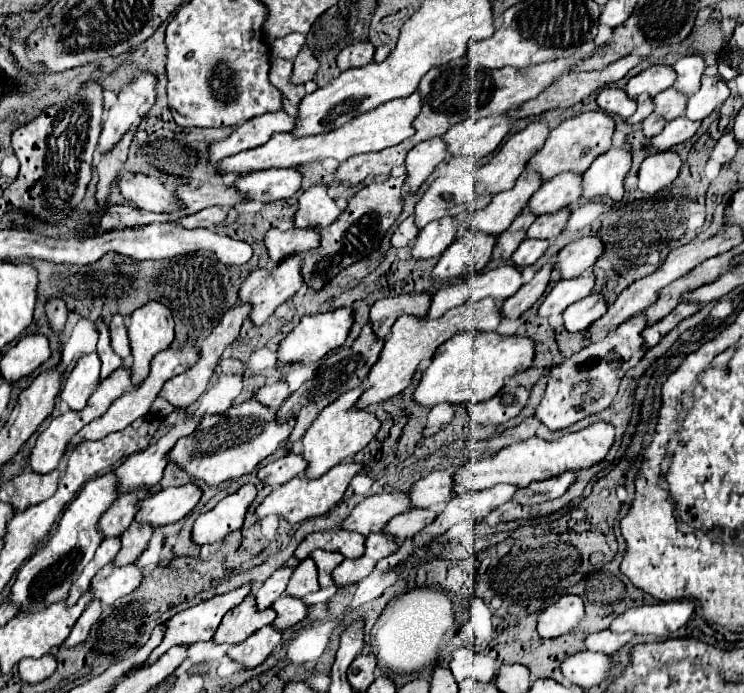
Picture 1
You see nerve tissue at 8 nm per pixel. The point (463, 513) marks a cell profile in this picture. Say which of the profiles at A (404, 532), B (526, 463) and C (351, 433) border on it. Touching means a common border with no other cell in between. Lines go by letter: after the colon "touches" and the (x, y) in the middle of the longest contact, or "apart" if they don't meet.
A: touches (422, 529)
B: touches (490, 487)
C: apart

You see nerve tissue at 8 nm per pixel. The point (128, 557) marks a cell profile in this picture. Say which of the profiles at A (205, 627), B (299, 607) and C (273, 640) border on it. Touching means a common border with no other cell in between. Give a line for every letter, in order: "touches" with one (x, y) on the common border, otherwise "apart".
A: apart
B: apart
C: apart

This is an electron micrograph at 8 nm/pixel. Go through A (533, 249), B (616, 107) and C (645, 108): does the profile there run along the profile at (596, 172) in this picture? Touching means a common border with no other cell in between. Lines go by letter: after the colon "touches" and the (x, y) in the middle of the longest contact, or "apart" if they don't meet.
A: apart
B: apart
C: apart

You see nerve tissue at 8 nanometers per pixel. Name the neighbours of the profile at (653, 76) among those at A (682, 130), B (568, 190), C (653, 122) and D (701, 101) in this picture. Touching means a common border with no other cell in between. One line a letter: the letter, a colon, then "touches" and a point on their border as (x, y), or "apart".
A: apart
B: apart
C: apart
D: apart

